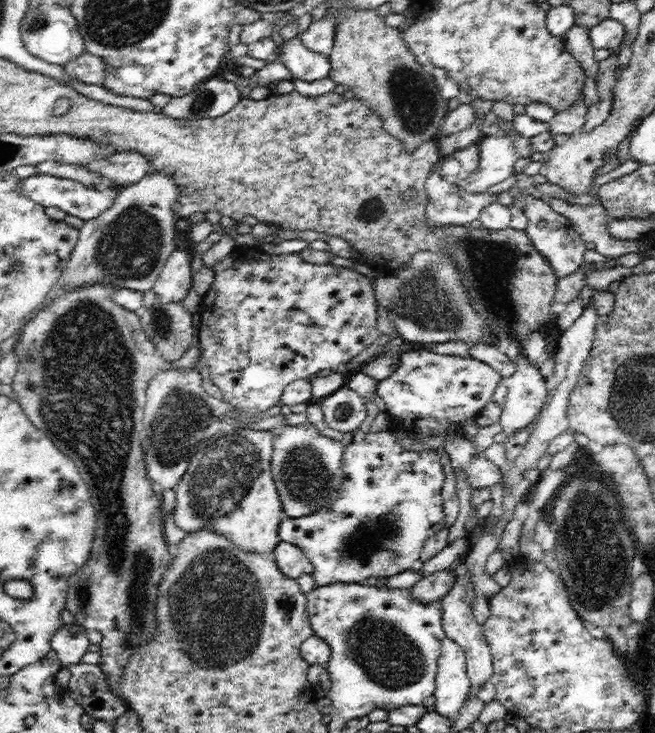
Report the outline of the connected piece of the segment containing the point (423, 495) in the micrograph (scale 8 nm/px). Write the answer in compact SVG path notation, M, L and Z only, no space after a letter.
M390 428L366 434L361 442L353 441L345 446L345 481L341 496L333 509L320 512L301 520L283 519L279 536L300 547L304 556L313 566L311 574L315 585L337 585L338 583L358 583L362 579L375 577L389 578L410 569L412 562L420 558L420 552L430 536L444 527L442 509L442 484L444 468L436 450L406 450L396 431Z

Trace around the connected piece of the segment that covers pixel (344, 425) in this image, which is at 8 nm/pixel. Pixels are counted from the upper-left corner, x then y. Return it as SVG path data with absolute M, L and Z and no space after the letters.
M348 383L332 396L325 398L321 410L325 424L343 433L359 428L368 418L365 397L352 390Z

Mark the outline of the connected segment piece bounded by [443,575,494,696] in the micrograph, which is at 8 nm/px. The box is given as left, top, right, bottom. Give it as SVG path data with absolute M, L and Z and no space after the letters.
M465 575L458 576L458 584L454 587L454 590L451 590L443 599L446 610L444 627L446 635L452 637L465 650L465 667L468 678L471 680L470 694L477 696L478 693L484 690L485 684L491 682L491 678L493 677L493 654L491 653L489 642L484 634L483 626L476 623L476 619L474 615L472 615L469 600L466 600L466 579Z

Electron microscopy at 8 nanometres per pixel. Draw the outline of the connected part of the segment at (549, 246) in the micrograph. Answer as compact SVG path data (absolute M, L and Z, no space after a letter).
M532 195L516 199L525 200L528 215L528 224L525 231L529 234L529 237L533 239L534 246L536 246L546 258L549 258L550 264L553 266L558 278L566 278L567 276L576 274L582 267L584 252L586 252L588 246L580 238L576 230L574 230L568 218L556 212L551 207L551 203L548 199L539 199Z

